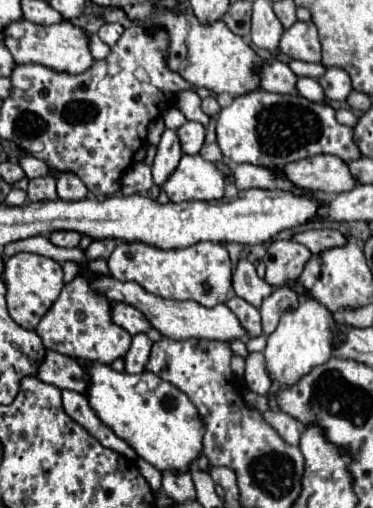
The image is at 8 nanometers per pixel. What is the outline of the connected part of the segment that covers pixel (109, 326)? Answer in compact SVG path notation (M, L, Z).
M78 274L72 282L64 284L58 300L36 326L36 334L42 338L48 350L56 350L76 360L102 364L112 364L114 360L122 358L132 342L132 336L124 328L114 324L110 300L90 286L90 276L82 274Z

